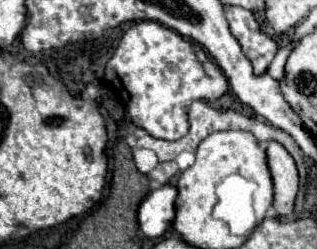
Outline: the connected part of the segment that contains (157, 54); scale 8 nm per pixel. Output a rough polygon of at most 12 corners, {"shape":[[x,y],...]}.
{"shape":[[157,21],[125,31],[105,81],[131,123],[186,135],[193,101],[227,79]]}

